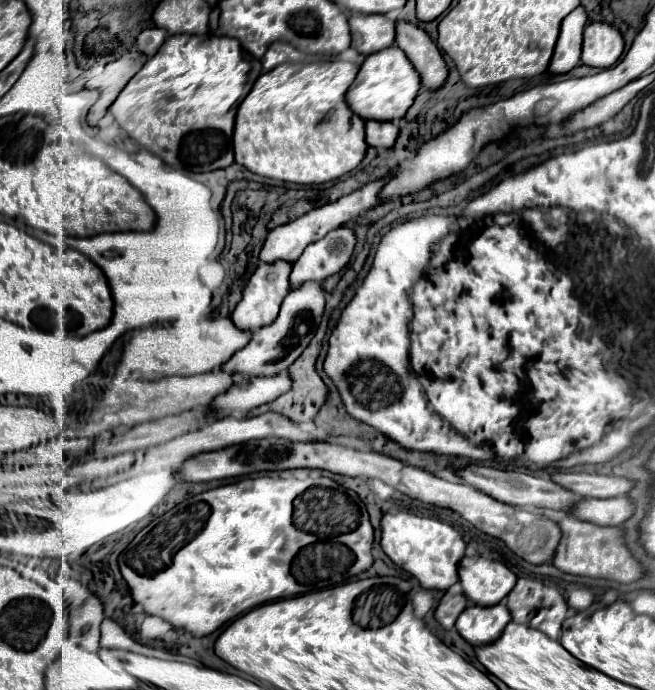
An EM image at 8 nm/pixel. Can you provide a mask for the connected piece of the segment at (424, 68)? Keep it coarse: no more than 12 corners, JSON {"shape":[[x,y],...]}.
{"shape":[[400,22],[396,46],[422,78],[442,88],[448,66],[422,28]]}

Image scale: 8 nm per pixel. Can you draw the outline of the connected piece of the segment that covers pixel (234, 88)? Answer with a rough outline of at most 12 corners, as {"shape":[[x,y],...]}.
{"shape":[[176,34],[110,106],[184,172],[234,164],[262,70],[226,36]]}

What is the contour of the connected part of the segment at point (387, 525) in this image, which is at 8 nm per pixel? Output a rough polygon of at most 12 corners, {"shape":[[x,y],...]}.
{"shape":[[435,517],[382,518],[382,550],[422,588],[458,582],[466,544]]}

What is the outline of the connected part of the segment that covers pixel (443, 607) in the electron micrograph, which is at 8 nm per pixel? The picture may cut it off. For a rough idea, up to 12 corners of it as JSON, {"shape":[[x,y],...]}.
{"shape":[[444,594],[434,616],[444,630],[468,608],[464,594]]}

